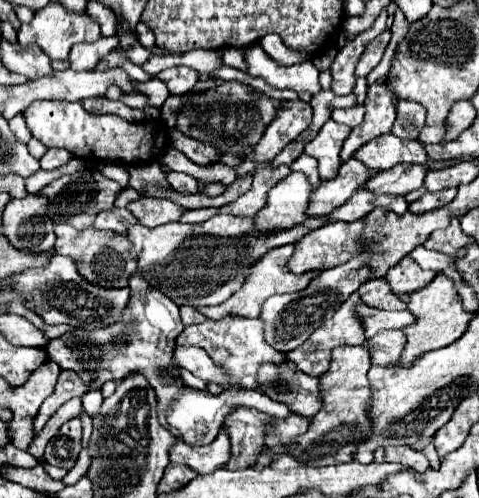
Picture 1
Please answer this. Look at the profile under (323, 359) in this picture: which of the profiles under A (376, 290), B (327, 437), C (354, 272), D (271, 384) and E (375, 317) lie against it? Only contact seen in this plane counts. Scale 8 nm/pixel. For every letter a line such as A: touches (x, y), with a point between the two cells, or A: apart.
A: touches (361, 297)
B: touches (333, 352)
C: touches (322, 323)
D: touches (306, 373)
E: touches (361, 320)

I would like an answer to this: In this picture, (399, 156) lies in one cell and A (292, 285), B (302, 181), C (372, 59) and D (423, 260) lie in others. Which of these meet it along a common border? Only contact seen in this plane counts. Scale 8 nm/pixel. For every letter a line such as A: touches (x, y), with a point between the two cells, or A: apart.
A: apart
B: apart
C: apart
D: apart

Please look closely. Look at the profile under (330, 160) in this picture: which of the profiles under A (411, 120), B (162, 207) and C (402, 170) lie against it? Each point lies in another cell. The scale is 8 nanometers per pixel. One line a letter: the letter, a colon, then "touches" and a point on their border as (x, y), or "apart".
A: apart
B: apart
C: apart

